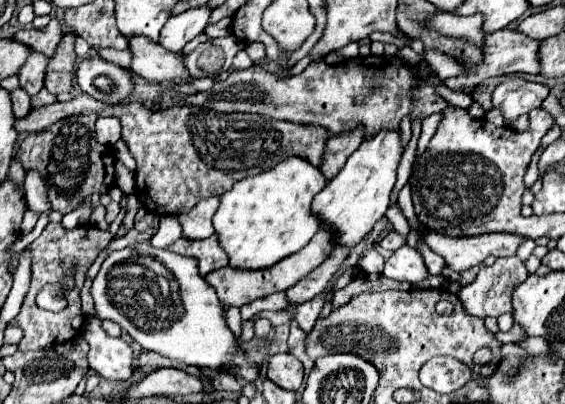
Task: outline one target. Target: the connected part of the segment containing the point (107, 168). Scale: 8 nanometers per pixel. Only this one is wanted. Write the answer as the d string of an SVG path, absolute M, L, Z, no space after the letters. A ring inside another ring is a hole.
M96 113L92 115L80 115L80 117L66 117L64 121L56 121L56 125L50 125L48 129L40 133L28 135L18 153L16 159L22 161L24 169L38 169L48 185L48 197L52 203L52 209L60 213L70 213L78 207L78 203L92 195L92 193L108 193L108 189L116 183L114 177L114 151L106 145L100 145L94 137L94 123Z

